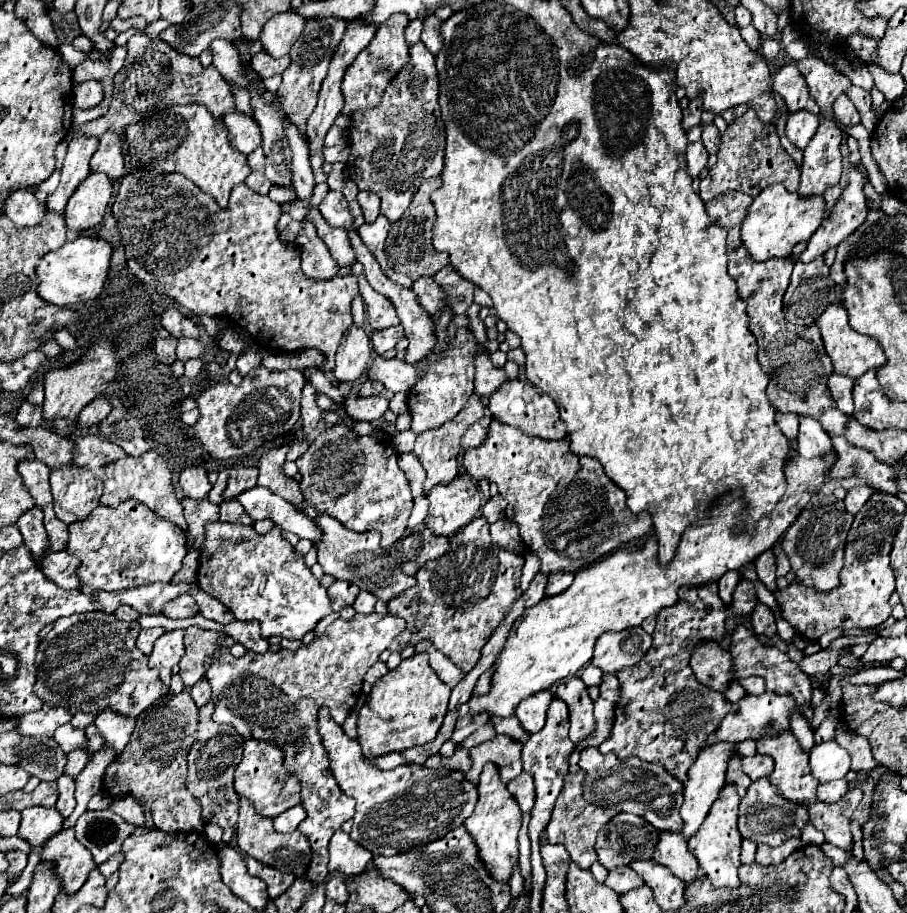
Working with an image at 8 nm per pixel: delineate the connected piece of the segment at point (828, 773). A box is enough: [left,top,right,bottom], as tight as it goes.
[810,740,850,782]

